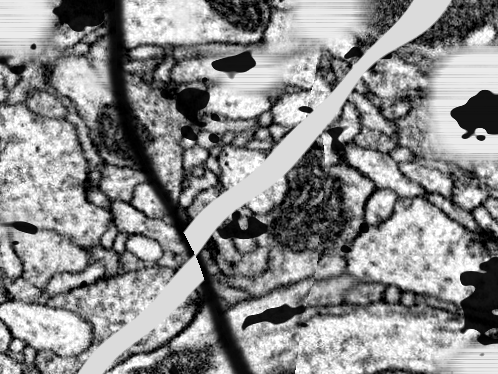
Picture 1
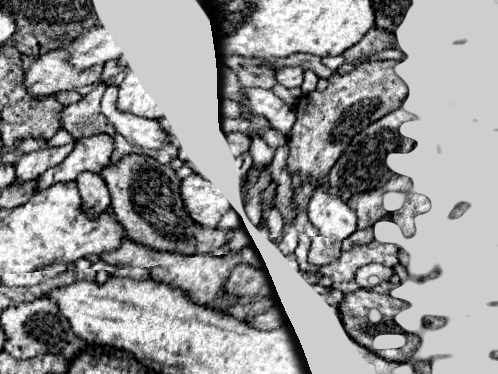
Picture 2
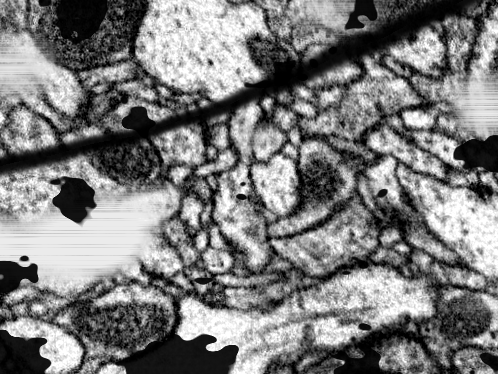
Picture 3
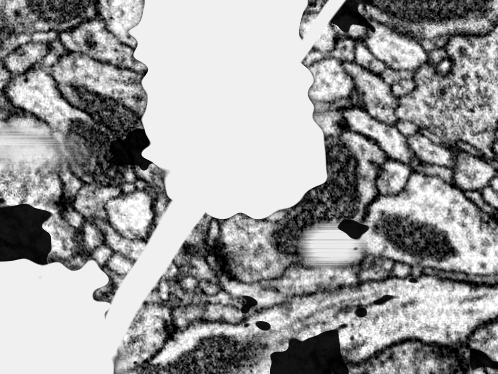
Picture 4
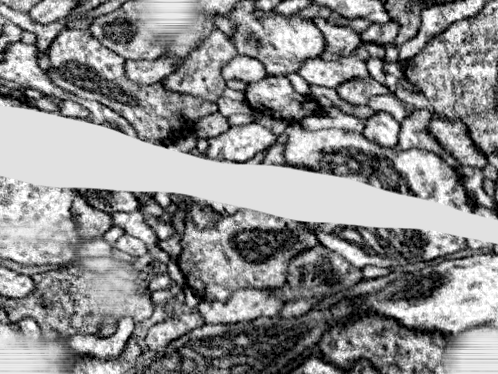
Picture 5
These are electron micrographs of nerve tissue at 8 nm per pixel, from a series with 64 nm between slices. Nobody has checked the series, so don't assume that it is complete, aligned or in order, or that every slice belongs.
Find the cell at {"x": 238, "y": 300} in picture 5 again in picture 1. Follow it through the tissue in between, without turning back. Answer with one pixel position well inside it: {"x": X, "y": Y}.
{"x": 285, "y": 267}

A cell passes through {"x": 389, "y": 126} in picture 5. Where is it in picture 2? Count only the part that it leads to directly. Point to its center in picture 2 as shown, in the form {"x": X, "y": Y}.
{"x": 96, "y": 196}

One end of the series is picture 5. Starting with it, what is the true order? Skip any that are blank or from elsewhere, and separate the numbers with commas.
5, 4, 1, 2, 3

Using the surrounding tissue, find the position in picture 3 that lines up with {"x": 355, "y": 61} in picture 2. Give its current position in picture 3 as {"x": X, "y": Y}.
{"x": 147, "y": 91}

